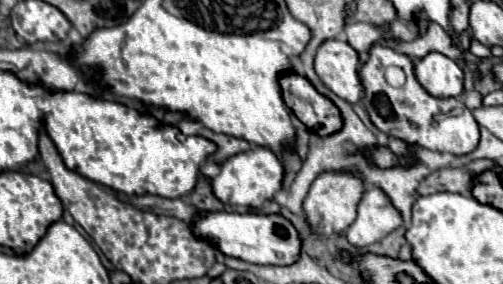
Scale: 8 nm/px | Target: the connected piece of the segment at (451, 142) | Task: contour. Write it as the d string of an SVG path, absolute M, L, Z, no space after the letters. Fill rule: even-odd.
M372 46L370 60L362 64L360 78L366 88L364 106L368 108L372 124L388 136L400 138L410 146L428 148L434 152L452 152L452 154L466 154L478 146L478 122L474 120L472 112L464 106L464 102L456 98L432 98L420 86L414 76L414 64L406 54L398 54L386 46ZM388 66L398 66L406 74L406 84L394 88L386 82L384 72Z

